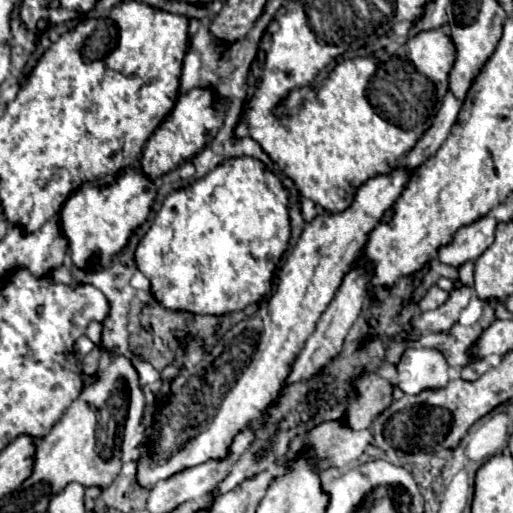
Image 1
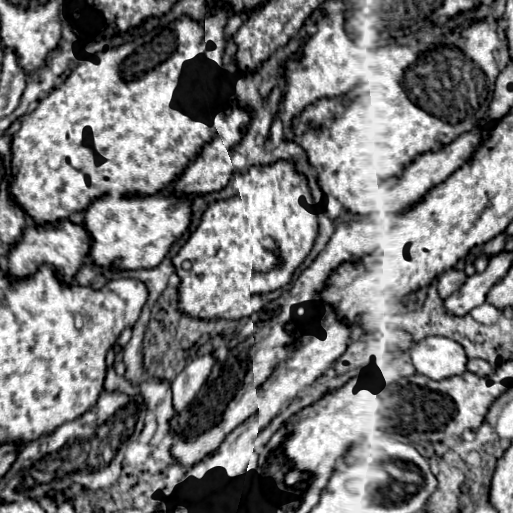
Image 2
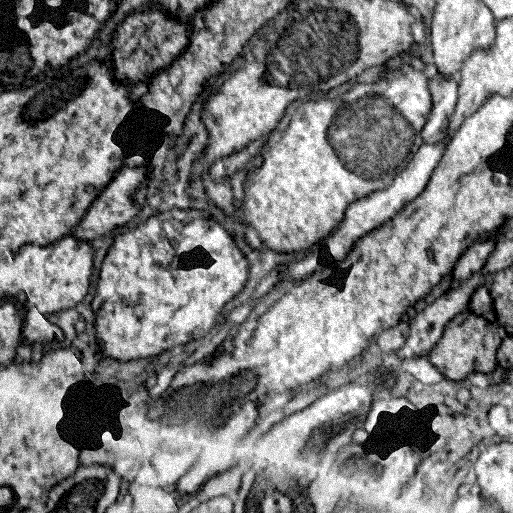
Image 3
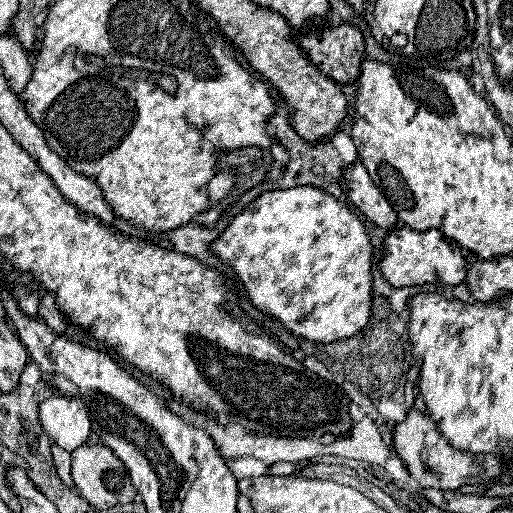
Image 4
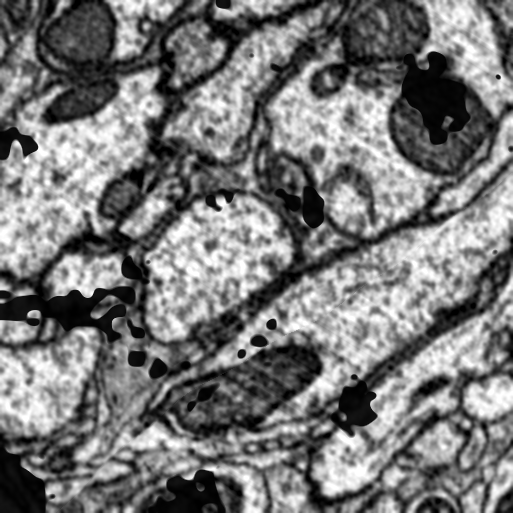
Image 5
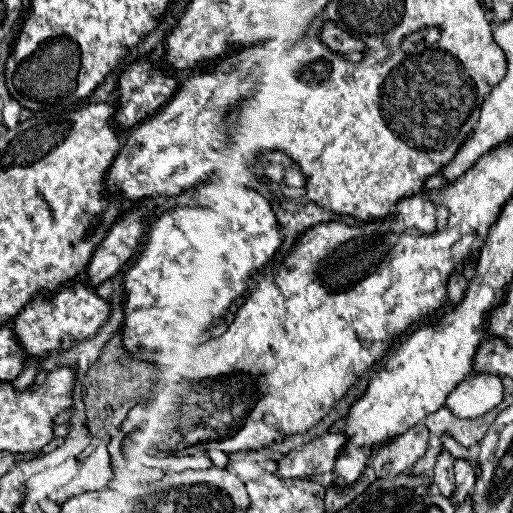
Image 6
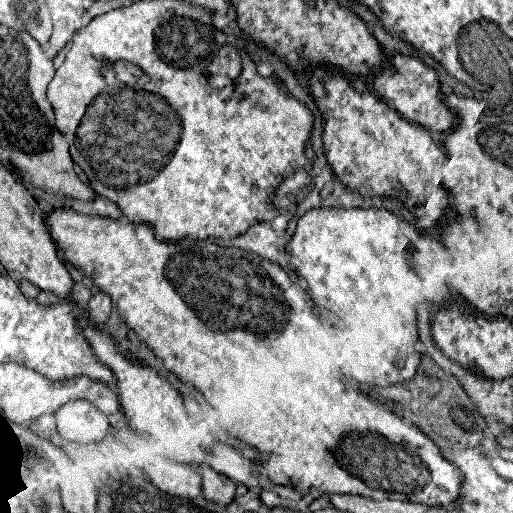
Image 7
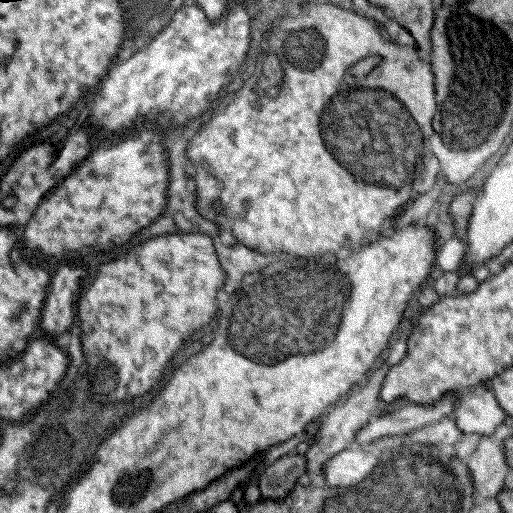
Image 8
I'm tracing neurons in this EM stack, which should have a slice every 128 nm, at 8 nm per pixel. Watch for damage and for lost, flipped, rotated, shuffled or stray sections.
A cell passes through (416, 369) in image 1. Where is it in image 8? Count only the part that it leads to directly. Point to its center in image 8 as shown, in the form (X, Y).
(480, 410)

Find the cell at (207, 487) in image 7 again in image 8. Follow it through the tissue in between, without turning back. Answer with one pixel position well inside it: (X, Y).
(338, 430)

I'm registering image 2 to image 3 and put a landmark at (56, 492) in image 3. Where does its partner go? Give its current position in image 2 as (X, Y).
(71, 431)

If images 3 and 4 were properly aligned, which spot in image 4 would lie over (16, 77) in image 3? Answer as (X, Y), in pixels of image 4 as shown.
(430, 45)

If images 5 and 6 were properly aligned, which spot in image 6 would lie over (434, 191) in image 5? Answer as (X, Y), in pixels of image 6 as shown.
(426, 167)

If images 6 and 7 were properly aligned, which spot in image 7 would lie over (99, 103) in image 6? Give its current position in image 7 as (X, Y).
(436, 81)

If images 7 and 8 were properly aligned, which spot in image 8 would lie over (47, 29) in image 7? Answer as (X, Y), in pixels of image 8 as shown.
(433, 20)

